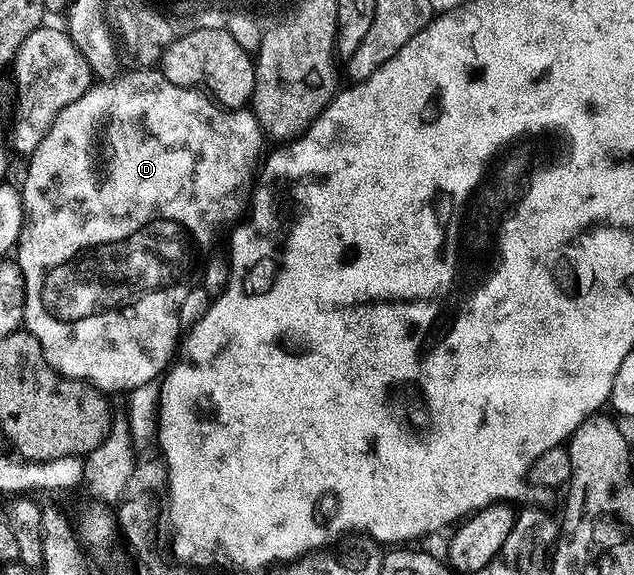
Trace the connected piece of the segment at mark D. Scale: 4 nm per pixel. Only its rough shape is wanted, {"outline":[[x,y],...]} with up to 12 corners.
{"outline":[[155,69],[61,109],[21,182],[23,323],[159,379],[265,132]]}

